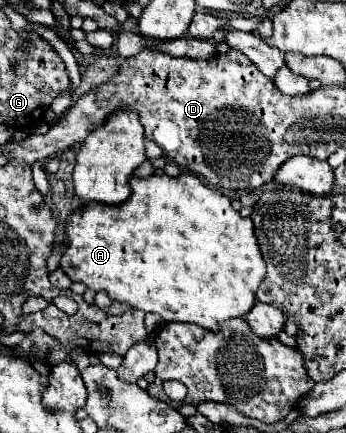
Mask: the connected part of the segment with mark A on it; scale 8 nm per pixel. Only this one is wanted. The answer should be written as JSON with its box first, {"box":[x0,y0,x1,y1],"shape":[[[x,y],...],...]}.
{"box":[61,172,265,332],"shape":[[[183,172],[177,178],[167,176],[167,174],[151,174],[147,178],[131,176],[129,184],[131,184],[131,196],[125,202],[115,204],[115,206],[91,202],[87,206],[83,204],[81,208],[77,208],[77,210],[73,210],[69,214],[69,218],[65,220],[65,240],[67,240],[67,244],[65,244],[65,250],[63,250],[63,256],[61,256],[63,272],[73,282],[83,282],[83,284],[87,284],[87,288],[91,288],[95,292],[105,290],[113,300],[125,302],[125,304],[129,304],[129,306],[133,306],[137,310],[143,310],[143,312],[155,312],[165,322],[191,322],[191,324],[203,326],[203,328],[207,328],[211,332],[217,332],[217,326],[219,326],[221,320],[235,318],[235,316],[243,318],[253,308],[255,290],[259,288],[259,284],[265,278],[265,262],[261,258],[261,252],[259,252],[259,246],[257,246],[257,238],[253,234],[251,218],[243,218],[237,210],[233,210],[229,196],[221,194],[219,190],[213,190],[213,188],[205,186],[193,172]]]}

